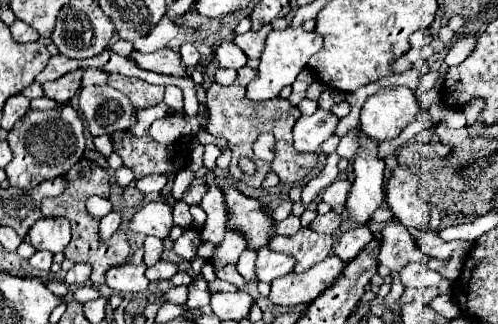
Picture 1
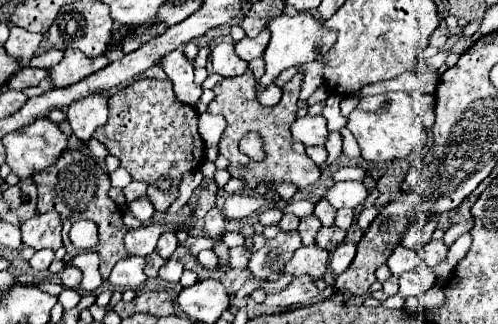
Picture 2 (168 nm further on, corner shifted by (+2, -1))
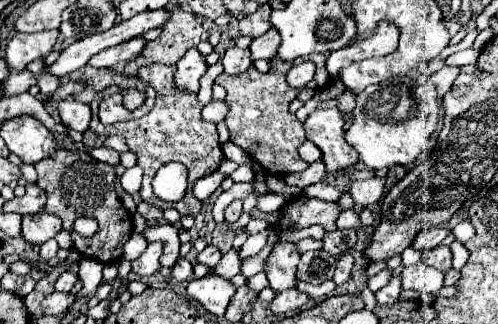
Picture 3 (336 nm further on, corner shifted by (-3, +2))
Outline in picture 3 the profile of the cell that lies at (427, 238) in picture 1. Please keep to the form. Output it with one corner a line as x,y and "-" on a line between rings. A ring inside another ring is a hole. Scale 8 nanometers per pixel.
441,244
439,248
426,252
424,259
426,264
437,268
437,270
441,270
441,272
447,272
451,268
451,250
449,250
449,246

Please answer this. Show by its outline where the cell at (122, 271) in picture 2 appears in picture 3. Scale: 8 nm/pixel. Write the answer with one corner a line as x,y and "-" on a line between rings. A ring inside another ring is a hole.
153,242
147,246
147,250
131,262
131,268
137,276
141,278
147,278
151,274
155,274
159,270
159,258
161,258
161,250
163,250
163,244
161,242

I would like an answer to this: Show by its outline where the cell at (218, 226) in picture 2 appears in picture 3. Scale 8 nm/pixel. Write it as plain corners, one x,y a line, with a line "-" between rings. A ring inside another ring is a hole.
235,200
235,202
231,202
231,204
225,208
225,220
227,220
229,224
237,222
237,218
241,216
241,206
243,206
243,202
241,202
241,200

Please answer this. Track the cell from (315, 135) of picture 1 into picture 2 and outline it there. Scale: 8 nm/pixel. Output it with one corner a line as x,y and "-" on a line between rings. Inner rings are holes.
322,115
298,117
292,123
290,131
292,131
292,137
304,145
324,145
328,139
326,119

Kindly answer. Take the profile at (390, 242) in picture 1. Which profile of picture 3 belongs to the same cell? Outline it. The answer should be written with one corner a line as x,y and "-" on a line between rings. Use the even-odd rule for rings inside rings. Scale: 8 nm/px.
409,246
409,248
405,248
405,250
403,250
401,258
403,258
403,266
415,266
415,264
419,264
419,262
421,262
423,254
421,254
419,250
415,250
413,246

